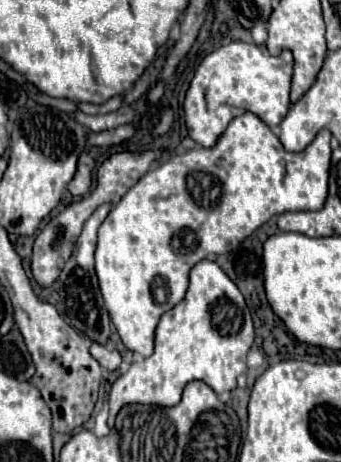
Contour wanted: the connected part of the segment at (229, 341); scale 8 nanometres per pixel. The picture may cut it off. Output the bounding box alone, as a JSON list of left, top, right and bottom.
[108,259,252,425]

